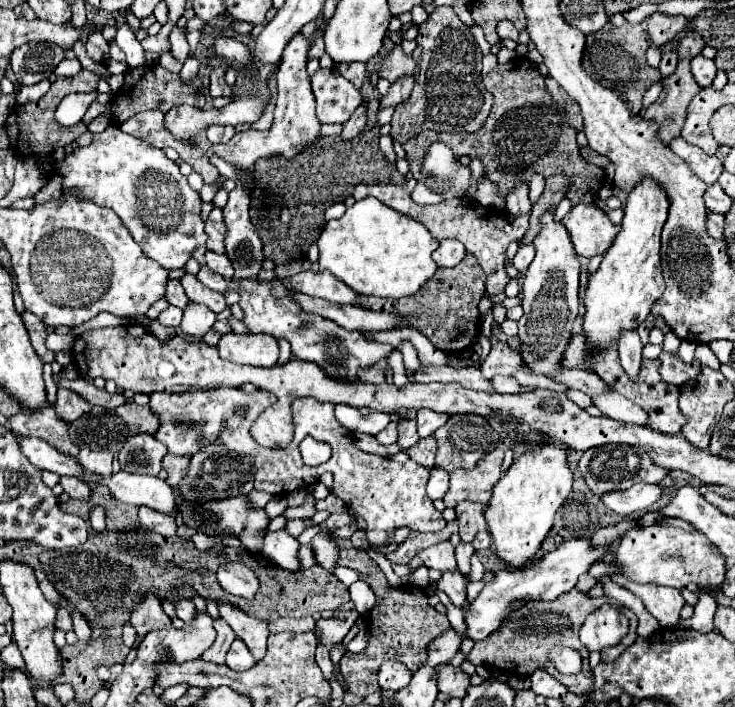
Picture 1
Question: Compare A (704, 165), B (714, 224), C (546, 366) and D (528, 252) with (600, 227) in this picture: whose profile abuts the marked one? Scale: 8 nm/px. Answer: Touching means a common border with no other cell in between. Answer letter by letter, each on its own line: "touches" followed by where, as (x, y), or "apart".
A: apart
B: apart
C: touches (570, 240)
D: apart

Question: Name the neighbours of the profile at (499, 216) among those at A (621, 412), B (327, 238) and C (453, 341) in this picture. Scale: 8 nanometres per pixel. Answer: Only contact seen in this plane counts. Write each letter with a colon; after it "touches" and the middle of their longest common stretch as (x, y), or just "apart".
A: apart
B: touches (401, 213)
C: touches (480, 267)

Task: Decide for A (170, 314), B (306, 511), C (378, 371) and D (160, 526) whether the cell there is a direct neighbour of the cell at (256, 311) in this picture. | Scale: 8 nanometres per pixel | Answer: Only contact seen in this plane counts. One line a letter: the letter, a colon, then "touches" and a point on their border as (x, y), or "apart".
A: apart
B: apart
C: touches (368, 367)
D: apart

